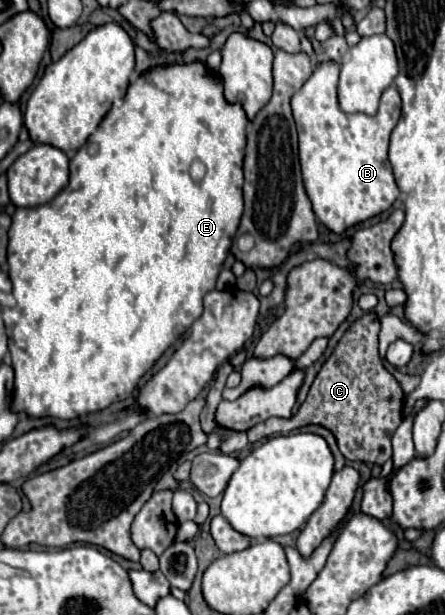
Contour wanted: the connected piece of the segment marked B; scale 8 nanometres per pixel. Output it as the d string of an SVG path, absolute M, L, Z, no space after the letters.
M337 63L317 65L317 69L305 81L305 85L291 97L291 109L299 133L299 163L301 163L305 191L309 195L309 201L313 203L313 211L317 219L329 231L341 235L345 229L387 211L399 197L399 187L393 181L391 165L387 159L387 147L389 147L389 135L397 125L401 113L401 97L395 87L389 87L387 91L383 91L381 105L375 117L369 117L365 113L347 115L337 105L337 79L339 79Z

